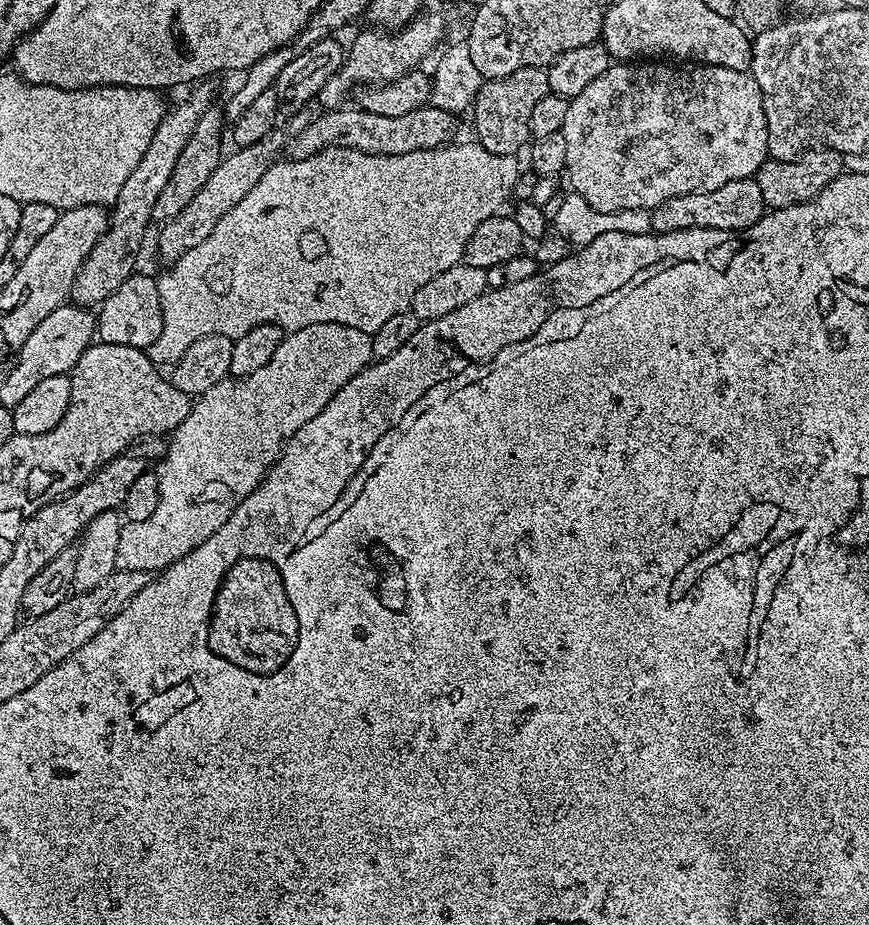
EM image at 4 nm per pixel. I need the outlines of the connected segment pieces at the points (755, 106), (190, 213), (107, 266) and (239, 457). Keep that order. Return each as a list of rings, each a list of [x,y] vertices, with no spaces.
[[[613,62],[608,65],[606,74],[601,74],[582,90],[582,94],[568,100],[566,122],[564,123],[566,138],[566,166],[564,172],[572,185],[571,191],[576,192],[594,210],[603,212],[621,212],[622,210],[638,210],[639,208],[657,208],[670,198],[678,198],[678,194],[694,194],[706,190],[718,190],[718,186],[726,186],[726,182],[738,182],[755,177],[765,160],[769,159],[768,135],[766,134],[766,110],[762,110],[762,90],[758,90],[758,82],[748,72],[726,70],[726,66],[713,64],[689,63],[677,66],[672,62]]]
[[[273,128],[270,134],[266,134],[266,138],[262,138],[262,142],[254,142],[254,146],[236,148],[229,156],[227,153],[214,170],[214,174],[206,178],[206,186],[202,186],[202,190],[194,194],[190,206],[186,206],[182,214],[178,214],[161,227],[164,229],[160,232],[160,256],[165,260],[165,265],[171,266],[186,250],[194,250],[194,246],[203,242],[210,230],[218,226],[221,218],[230,214],[230,210],[234,210],[234,206],[238,206],[238,202],[242,202],[242,198],[246,198],[246,194],[250,194],[250,190],[258,186],[258,178],[262,178],[262,174],[266,174],[278,154],[285,151],[286,135],[284,136],[282,128]]]
[[[205,78],[193,83],[187,89],[188,97],[165,111],[162,122],[158,122],[158,130],[154,130],[154,138],[150,146],[146,146],[146,154],[138,162],[138,167],[126,178],[122,190],[118,190],[118,198],[110,206],[108,228],[98,238],[94,250],[86,254],[86,262],[78,270],[74,278],[71,299],[81,306],[99,306],[103,304],[126,278],[137,271],[136,259],[140,256],[140,247],[144,244],[144,231],[153,223],[154,202],[158,202],[158,194],[166,190],[166,182],[170,174],[174,174],[174,162],[178,162],[178,154],[182,154],[182,146],[186,146],[194,126],[198,124],[201,113],[213,107],[216,88],[211,79]]]
[[[318,322],[314,326],[306,326],[297,332],[287,333],[284,341],[278,346],[278,350],[274,350],[270,362],[266,362],[266,366],[261,366],[259,370],[254,370],[254,374],[224,379],[217,385],[210,387],[210,390],[196,396],[190,414],[186,414],[186,422],[182,422],[182,426],[178,426],[170,433],[164,454],[160,457],[158,467],[155,469],[158,478],[158,506],[155,507],[154,514],[146,519],[146,522],[125,523],[120,529],[118,558],[116,559],[117,569],[142,570],[143,572],[159,574],[174,562],[178,562],[178,558],[190,554],[190,550],[202,546],[202,542],[206,542],[206,538],[210,538],[210,534],[217,532],[222,526],[222,522],[226,522],[226,518],[230,518],[230,514],[234,514],[236,507],[264,481],[264,475],[272,469],[273,462],[280,456],[284,442],[290,439],[302,426],[306,426],[306,422],[310,422],[310,418],[318,415],[330,402],[330,398],[334,398],[334,394],[338,394],[338,390],[342,390],[342,386],[346,386],[346,382],[350,382],[350,378],[357,376],[362,369],[367,368],[371,363],[373,363],[372,337],[369,333],[358,330],[354,326],[342,326],[338,322]]]

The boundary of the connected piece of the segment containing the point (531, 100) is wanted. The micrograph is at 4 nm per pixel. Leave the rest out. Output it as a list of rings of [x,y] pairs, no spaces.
[[[523,68],[506,74],[506,78],[484,80],[470,109],[472,124],[476,127],[475,143],[490,150],[490,154],[516,156],[519,148],[529,143],[530,114],[534,106],[548,95],[548,74],[542,68]]]

